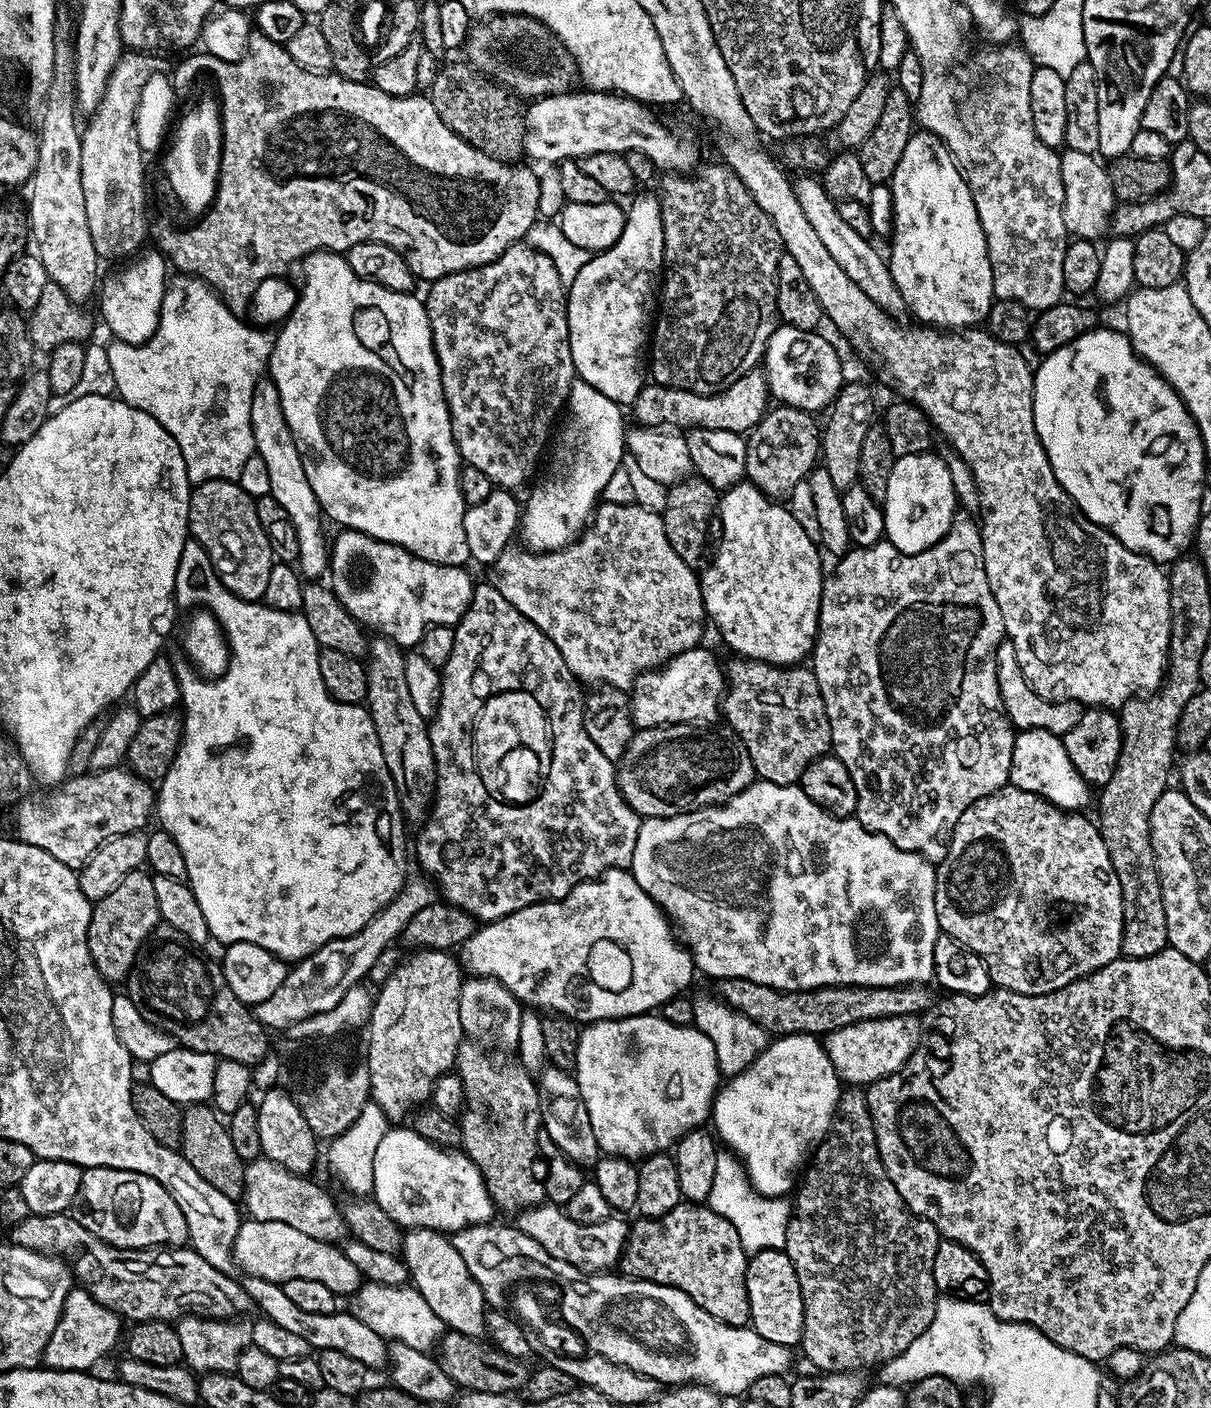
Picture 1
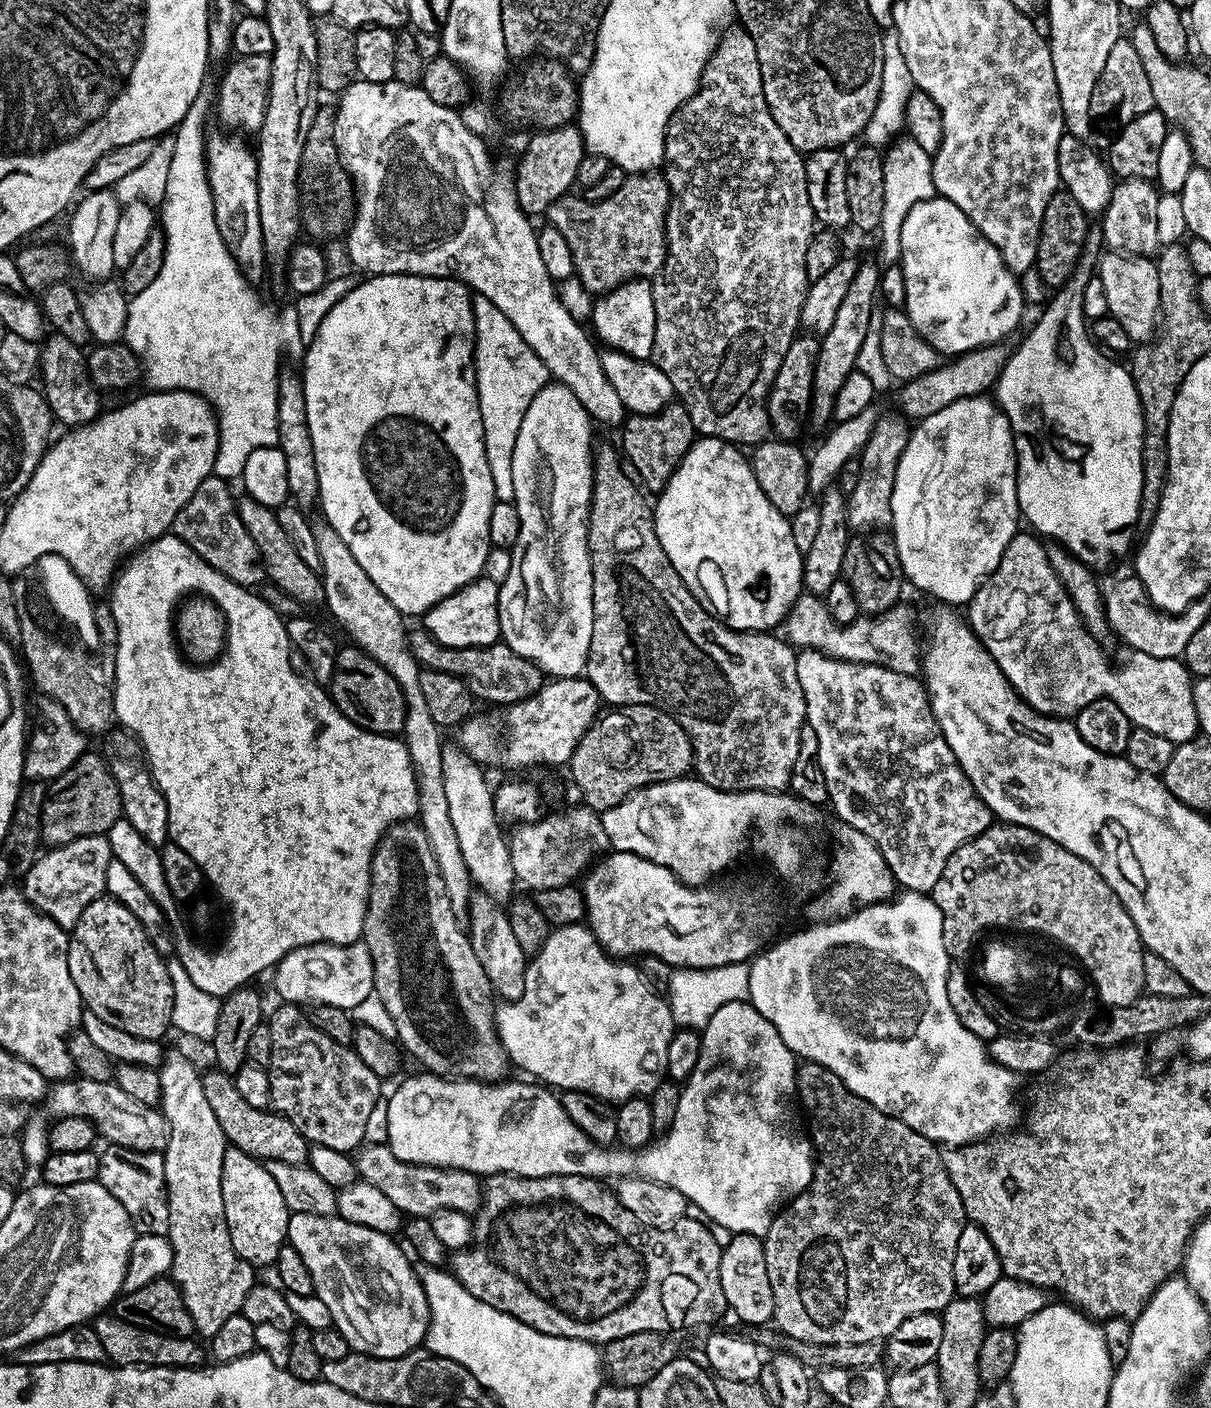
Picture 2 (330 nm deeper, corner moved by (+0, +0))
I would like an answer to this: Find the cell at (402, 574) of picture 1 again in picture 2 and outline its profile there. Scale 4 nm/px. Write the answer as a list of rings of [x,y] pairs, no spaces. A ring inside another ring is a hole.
[[[486,579],[471,580],[454,594],[442,598],[434,607],[423,613],[423,631],[429,632],[442,646],[447,648],[465,648],[478,646],[484,648],[501,639],[500,619],[498,618],[498,598],[500,585]]]

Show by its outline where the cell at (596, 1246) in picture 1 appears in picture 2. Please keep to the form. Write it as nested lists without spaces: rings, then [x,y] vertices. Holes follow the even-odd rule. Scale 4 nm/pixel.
[[[365,1143],[355,1153],[356,1175],[361,1181],[372,1183],[386,1194],[386,1198],[401,1213],[412,1218],[431,1218],[445,1210],[470,1214],[482,1202],[482,1186],[477,1173],[463,1172],[457,1168],[437,1168],[435,1164],[411,1164],[398,1159],[387,1143]]]

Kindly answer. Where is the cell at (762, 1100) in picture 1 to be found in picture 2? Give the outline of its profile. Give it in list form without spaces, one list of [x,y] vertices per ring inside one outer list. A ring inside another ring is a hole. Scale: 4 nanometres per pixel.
[[[739,1000],[722,1006],[722,1010],[718,1010],[718,1014],[714,1014],[714,1018],[710,1018],[710,1022],[703,1028],[702,1050],[698,1054],[698,1066],[694,1066],[694,1074],[690,1074],[690,1078],[683,1081],[680,1097],[678,1098],[678,1110],[674,1110],[672,1125],[666,1129],[663,1135],[653,1139],[651,1144],[646,1144],[641,1149],[631,1150],[623,1146],[595,1144],[578,1126],[574,1126],[574,1122],[570,1122],[566,1110],[562,1110],[559,1095],[551,1087],[545,1086],[543,1083],[528,1082],[532,1084],[523,1084],[520,1080],[512,1080],[513,1078],[505,1079],[503,1082],[461,1080],[459,1078],[435,1076],[434,1073],[423,1070],[417,1071],[417,1076],[406,1077],[397,1086],[396,1093],[390,1098],[387,1097],[388,1126],[386,1135],[388,1137],[386,1137],[386,1143],[388,1149],[404,1162],[435,1164],[437,1168],[457,1168],[463,1172],[477,1174],[511,1174],[513,1176],[529,1176],[530,1178],[538,1178],[539,1176],[555,1176],[557,1178],[570,1176],[591,1176],[593,1178],[641,1176],[659,1184],[668,1184],[674,1190],[681,1192],[688,1199],[689,1205],[693,1209],[701,1208],[705,1212],[703,1215],[717,1229],[725,1228],[728,1234],[743,1234],[763,1238],[768,1233],[769,1226],[772,1225],[772,1218],[777,1209],[785,1202],[791,1201],[792,1197],[799,1196],[807,1188],[814,1171],[814,1149],[805,1125],[802,1123],[797,1101],[794,1099],[797,1095],[797,1067],[797,1057],[792,1055],[792,1051],[788,1049],[786,1042],[782,1042],[778,1030],[774,1030],[774,1026],[770,1026],[770,1022],[766,1022],[766,1018],[762,1018],[762,1014],[758,1014],[758,1010],[751,1002]]]

